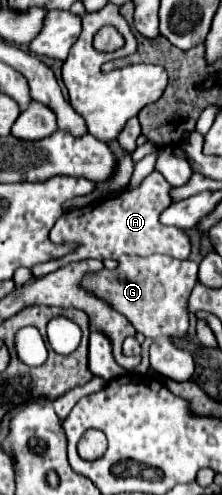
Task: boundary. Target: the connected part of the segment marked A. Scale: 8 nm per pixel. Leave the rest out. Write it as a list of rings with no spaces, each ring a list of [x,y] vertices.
[[[152,172],[142,180],[142,184],[136,190],[126,190],[114,200],[98,200],[94,204],[88,204],[84,208],[68,210],[64,212],[58,222],[54,224],[49,233],[49,239],[54,244],[74,244],[74,252],[62,258],[52,258],[44,264],[38,264],[32,268],[34,276],[46,276],[48,272],[62,268],[64,264],[72,260],[84,260],[84,258],[114,258],[118,256],[150,256],[150,254],[166,254],[178,260],[186,260],[190,254],[190,240],[180,228],[162,226],[158,216],[160,212],[170,204],[168,196],[170,184],[164,180],[160,172]]]

